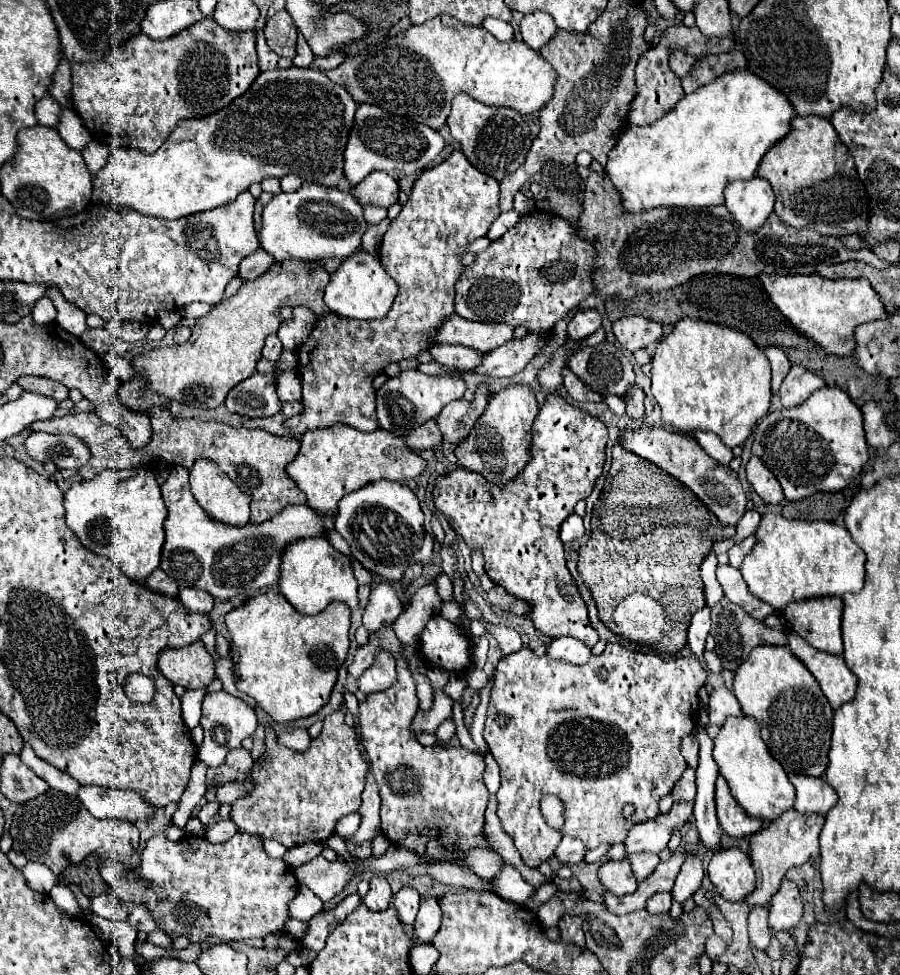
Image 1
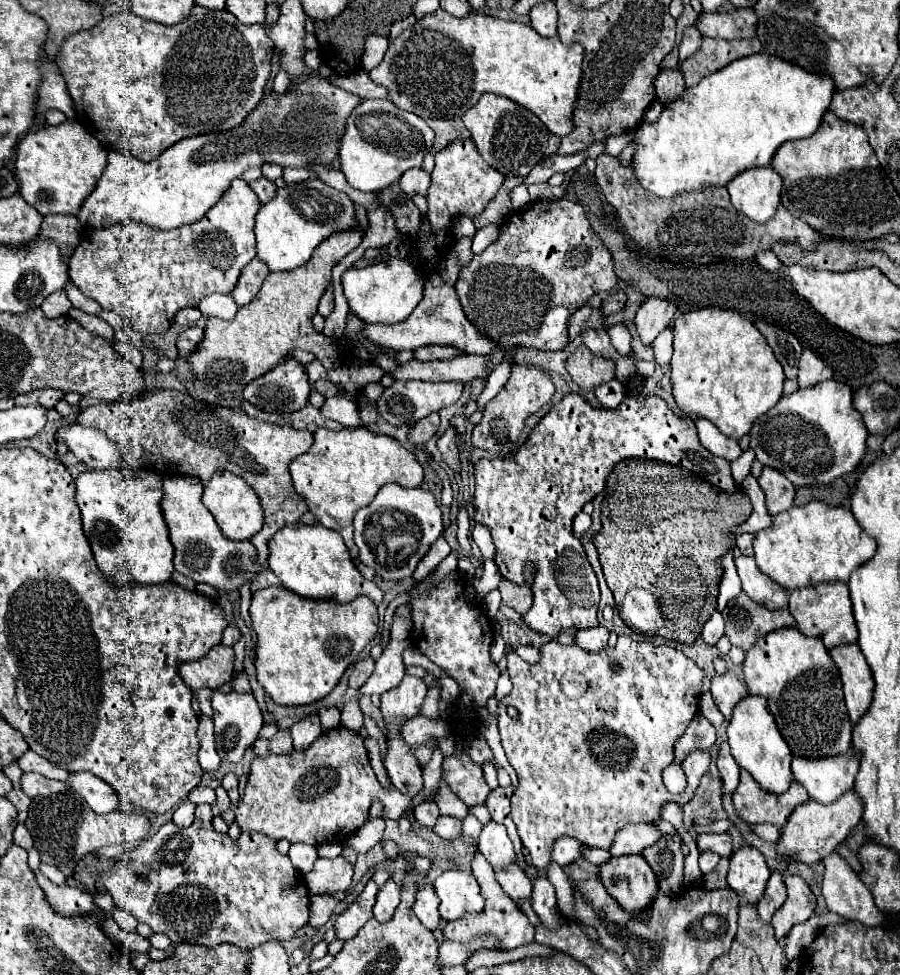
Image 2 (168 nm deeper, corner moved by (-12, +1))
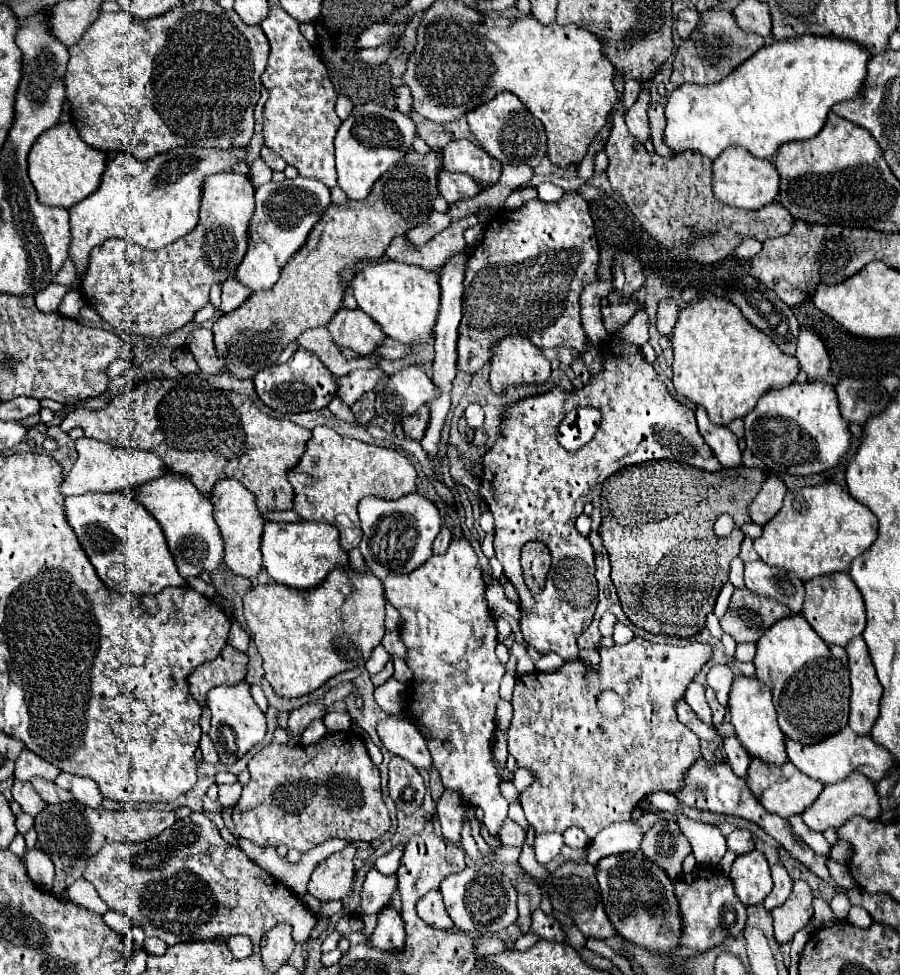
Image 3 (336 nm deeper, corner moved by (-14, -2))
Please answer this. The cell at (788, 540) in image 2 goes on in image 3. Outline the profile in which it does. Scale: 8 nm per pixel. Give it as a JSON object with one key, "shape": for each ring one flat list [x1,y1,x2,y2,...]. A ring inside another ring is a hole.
{"shape":[[824,483,788,493,782,511,764,525,762,537,754,539,754,549,764,563,786,569,802,581,810,581,814,577,850,571,850,563,862,555,876,537,876,515,854,501,840,485],[802,499,806,499,806,503,798,509,796,505]]}

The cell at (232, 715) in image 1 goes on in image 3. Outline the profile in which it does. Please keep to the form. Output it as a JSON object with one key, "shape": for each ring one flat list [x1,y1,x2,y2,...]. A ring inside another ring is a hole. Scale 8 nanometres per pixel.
{"shape":[[240,681,238,685,232,685,232,687,214,687,208,693,206,703,208,703,208,709,212,711,212,729,208,735,216,745,220,763,232,765,238,759,242,759,256,743,262,743,266,735,266,715,254,703,250,695,250,685,246,681]]}

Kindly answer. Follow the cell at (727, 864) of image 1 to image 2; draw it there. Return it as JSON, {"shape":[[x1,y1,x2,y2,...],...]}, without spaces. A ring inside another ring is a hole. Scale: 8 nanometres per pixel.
{"shape":[[742,846,732,854,728,870,728,886,738,896,746,898,750,904,756,904,766,890,768,878,770,868,766,866,762,852,758,852,752,846]]}

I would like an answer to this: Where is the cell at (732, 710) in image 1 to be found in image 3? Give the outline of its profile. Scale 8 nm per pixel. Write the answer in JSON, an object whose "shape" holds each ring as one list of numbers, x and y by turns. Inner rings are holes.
{"shape":[[714,665,708,671,708,685,714,689,714,695,722,707,728,709,728,695,734,681,734,673,728,665]]}

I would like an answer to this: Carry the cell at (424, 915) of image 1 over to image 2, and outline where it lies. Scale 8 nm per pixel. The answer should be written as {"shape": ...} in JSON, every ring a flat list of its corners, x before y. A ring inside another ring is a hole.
{"shape":[[446,870,434,882,436,894,442,900,440,916,444,920,458,920,464,914,484,910,484,896,472,872]]}

